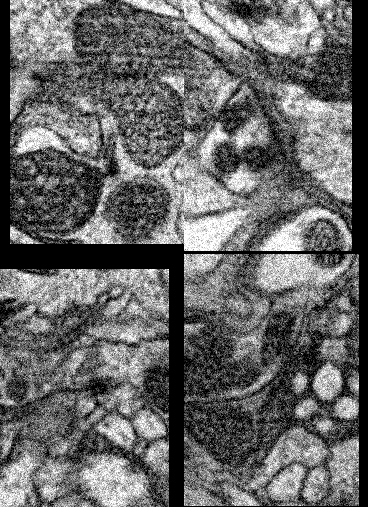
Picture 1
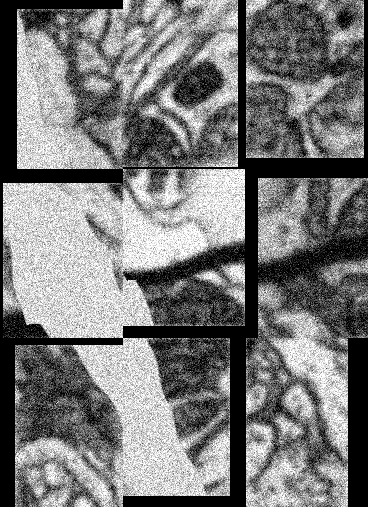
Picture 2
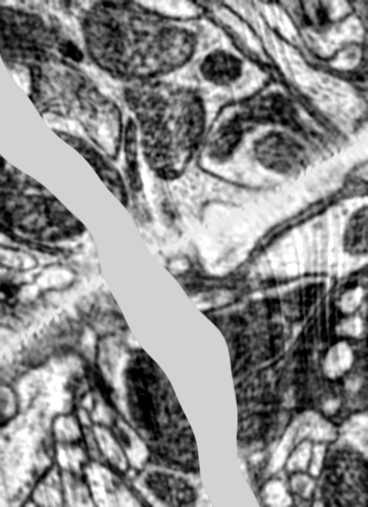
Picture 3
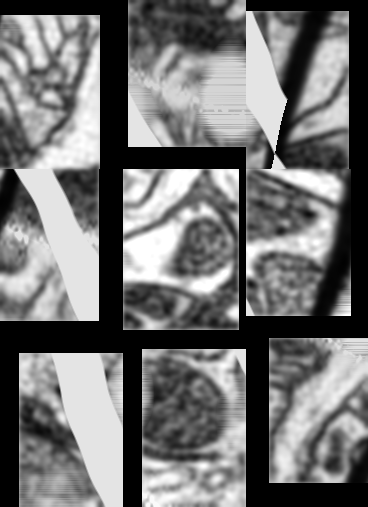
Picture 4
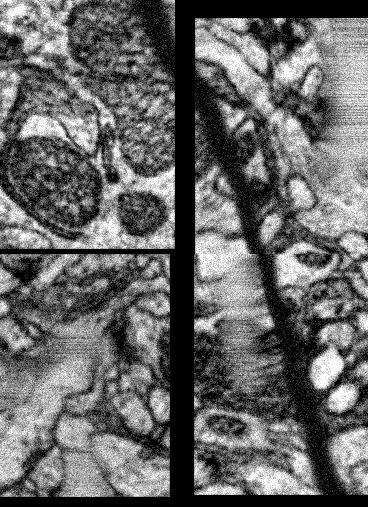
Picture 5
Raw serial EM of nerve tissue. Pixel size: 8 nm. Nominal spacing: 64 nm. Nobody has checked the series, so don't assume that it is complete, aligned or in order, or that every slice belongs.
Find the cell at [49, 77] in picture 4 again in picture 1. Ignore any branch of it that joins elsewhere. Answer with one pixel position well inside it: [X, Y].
[316, 43]

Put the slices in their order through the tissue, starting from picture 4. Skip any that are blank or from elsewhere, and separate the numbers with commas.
4, 2, 3, 5, 1

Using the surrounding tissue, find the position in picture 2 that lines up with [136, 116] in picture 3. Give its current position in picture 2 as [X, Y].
[286, 121]

